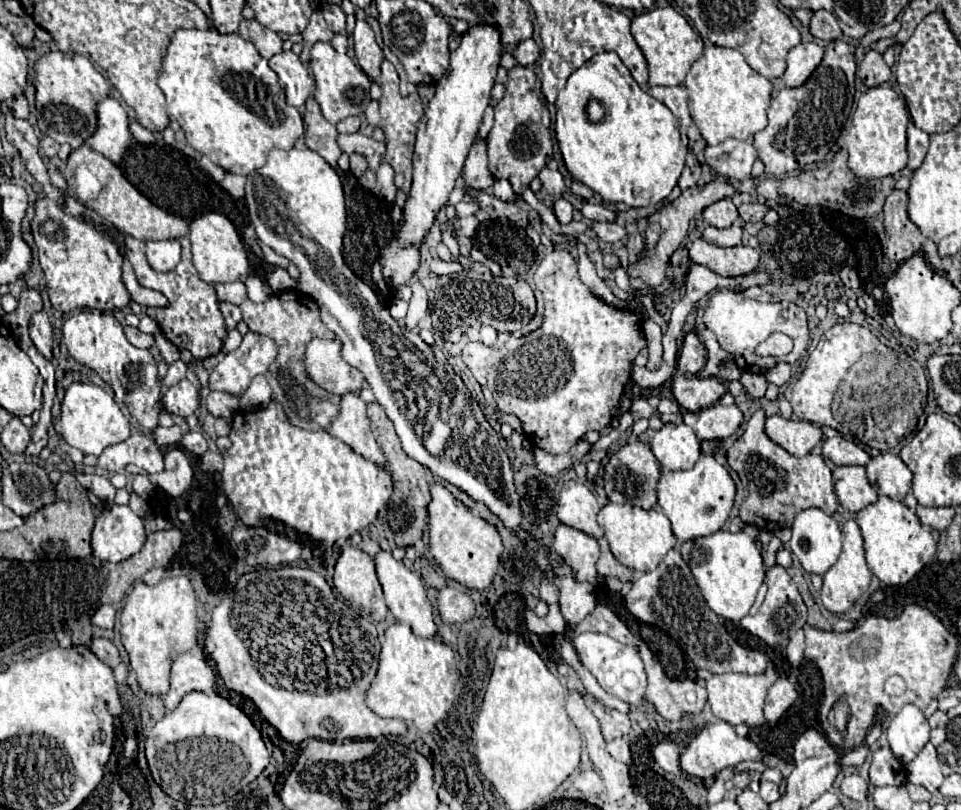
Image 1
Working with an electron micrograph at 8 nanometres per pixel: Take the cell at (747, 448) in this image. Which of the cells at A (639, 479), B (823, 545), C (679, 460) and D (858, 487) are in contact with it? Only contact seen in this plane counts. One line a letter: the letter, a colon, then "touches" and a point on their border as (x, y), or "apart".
A: apart
B: touches (810, 507)
C: apart
D: touches (833, 488)

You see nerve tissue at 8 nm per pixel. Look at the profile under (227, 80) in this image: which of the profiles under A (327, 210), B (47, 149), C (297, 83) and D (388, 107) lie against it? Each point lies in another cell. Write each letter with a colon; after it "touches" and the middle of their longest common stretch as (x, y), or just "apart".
A: touches (267, 156)
B: apart
C: touches (282, 87)
D: apart

